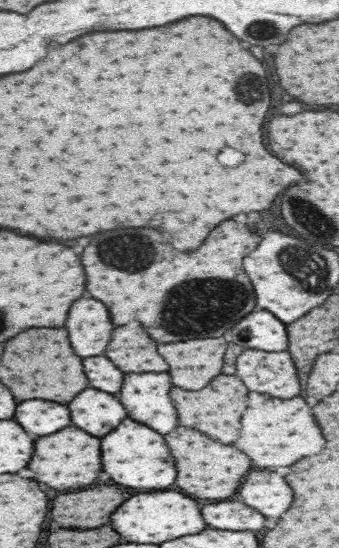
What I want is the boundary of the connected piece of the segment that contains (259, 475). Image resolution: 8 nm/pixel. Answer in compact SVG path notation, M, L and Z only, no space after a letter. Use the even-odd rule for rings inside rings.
M254 470L238 488L242 502L266 518L278 518L292 504L292 490L284 478L270 470Z

